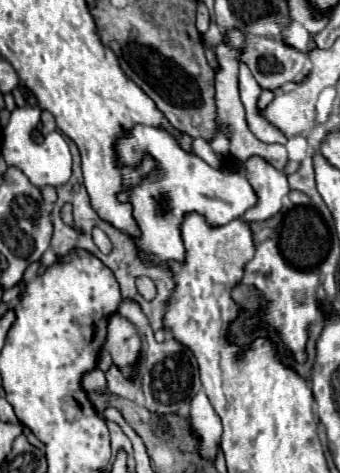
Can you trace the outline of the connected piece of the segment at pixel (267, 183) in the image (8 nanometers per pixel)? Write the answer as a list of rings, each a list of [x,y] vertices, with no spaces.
[[[252,157],[244,163],[246,177],[258,195],[258,203],[246,211],[240,219],[246,223],[262,223],[276,217],[282,209],[284,195],[290,193],[286,175],[260,157]]]

